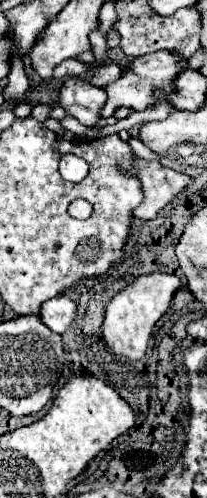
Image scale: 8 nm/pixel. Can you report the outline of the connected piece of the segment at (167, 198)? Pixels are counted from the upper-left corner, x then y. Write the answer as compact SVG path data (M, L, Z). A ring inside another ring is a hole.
M133 159L129 165L123 165L129 173L137 175L143 183L145 199L143 203L133 211L139 219L155 219L159 211L175 201L177 195L185 193L185 189L191 185L191 177L173 169L163 167L157 161L145 161L145 159Z

